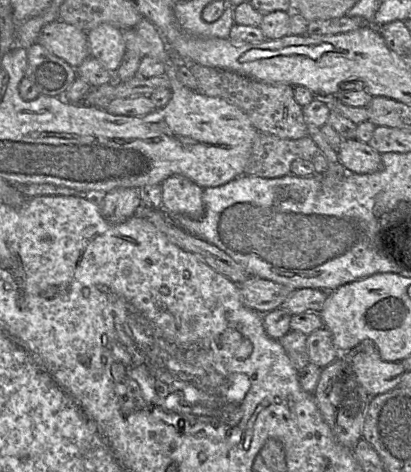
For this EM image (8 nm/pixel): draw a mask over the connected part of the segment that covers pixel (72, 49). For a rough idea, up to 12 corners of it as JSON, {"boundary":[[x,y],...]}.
{"boundary":[[60,19],[36,43],[75,69],[90,56],[87,33]]}

